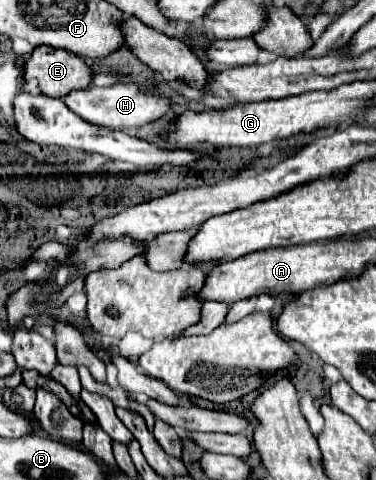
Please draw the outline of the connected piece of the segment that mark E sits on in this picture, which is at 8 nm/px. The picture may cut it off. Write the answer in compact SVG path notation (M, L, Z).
M47 45L35 47L23 65L23 81L37 79L47 97L65 97L73 89L85 89L91 83L91 69L77 55Z

